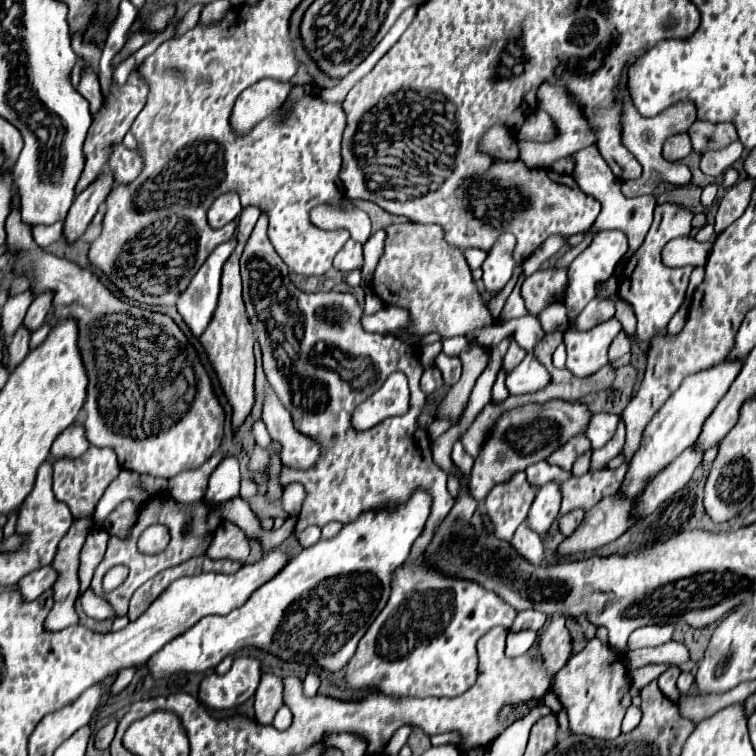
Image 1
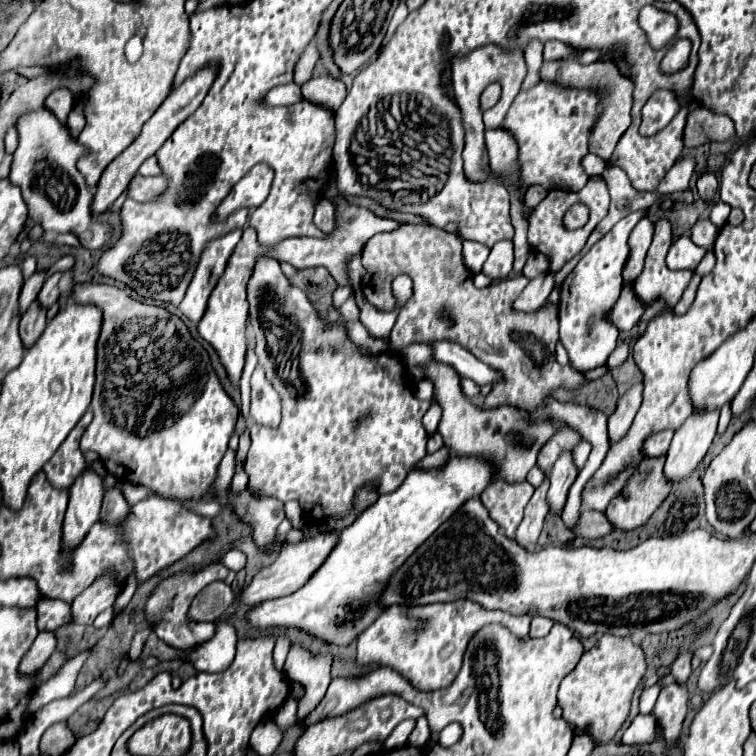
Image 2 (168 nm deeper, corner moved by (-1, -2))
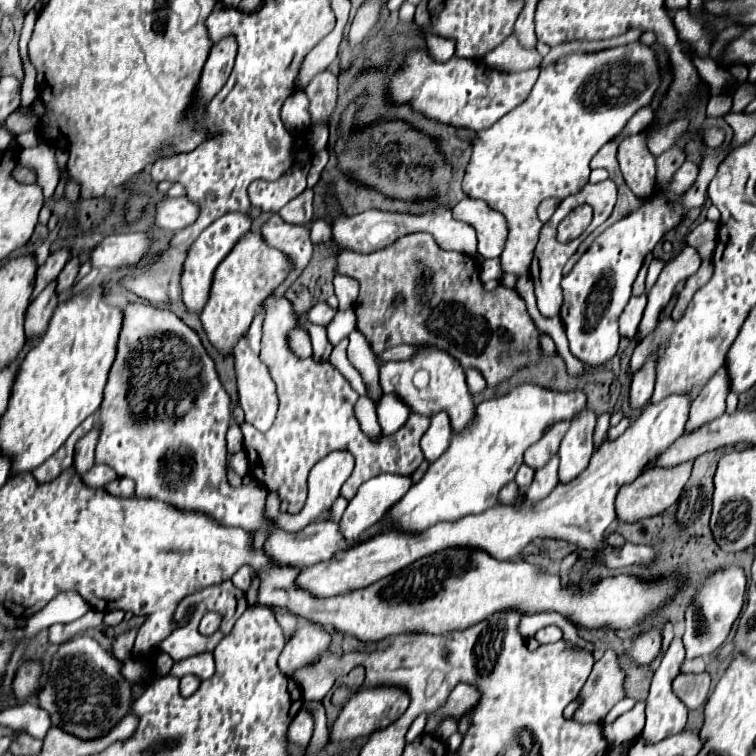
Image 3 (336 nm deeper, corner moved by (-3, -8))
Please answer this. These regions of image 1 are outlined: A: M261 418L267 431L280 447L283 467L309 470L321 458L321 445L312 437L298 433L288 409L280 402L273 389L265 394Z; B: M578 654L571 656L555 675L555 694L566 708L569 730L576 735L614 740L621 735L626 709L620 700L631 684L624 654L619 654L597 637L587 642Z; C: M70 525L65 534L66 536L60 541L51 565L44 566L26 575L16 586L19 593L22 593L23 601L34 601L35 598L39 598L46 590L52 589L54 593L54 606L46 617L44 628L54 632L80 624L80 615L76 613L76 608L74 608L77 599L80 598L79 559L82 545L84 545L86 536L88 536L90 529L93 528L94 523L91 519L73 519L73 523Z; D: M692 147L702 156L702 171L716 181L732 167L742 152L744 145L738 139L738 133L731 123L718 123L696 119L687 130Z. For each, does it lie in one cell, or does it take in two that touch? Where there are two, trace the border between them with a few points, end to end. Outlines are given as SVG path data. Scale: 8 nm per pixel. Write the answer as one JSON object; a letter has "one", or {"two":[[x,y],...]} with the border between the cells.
{"A":"one","B":"one","C":{"two":[[51,565],[58,574],[51,588]]},"D":{"two":[[737,139],[720,149],[714,149],[701,154]]}}

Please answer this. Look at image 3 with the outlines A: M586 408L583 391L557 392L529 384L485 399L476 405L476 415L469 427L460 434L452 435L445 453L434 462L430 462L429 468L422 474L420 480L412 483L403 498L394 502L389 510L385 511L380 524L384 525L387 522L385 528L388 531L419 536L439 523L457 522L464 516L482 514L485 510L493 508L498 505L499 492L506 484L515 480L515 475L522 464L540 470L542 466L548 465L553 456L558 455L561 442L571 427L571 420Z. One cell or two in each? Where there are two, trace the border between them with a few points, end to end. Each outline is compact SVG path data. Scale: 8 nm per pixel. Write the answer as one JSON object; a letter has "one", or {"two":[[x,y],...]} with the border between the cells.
{"A":{"two":[[570,421],[565,419],[553,424],[538,441],[533,443],[524,452],[524,462]]}}

